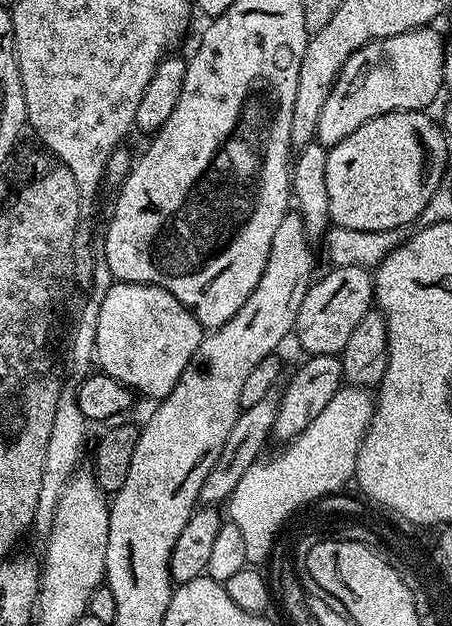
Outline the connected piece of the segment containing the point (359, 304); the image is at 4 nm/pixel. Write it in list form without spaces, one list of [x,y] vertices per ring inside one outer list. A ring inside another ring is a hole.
[[[342,264],[328,269],[330,272],[325,277],[314,279],[309,285],[307,294],[303,298],[303,306],[299,306],[299,318],[295,329],[295,340],[301,343],[301,348],[309,356],[327,354],[338,355],[347,346],[347,338],[355,331],[355,326],[363,322],[365,315],[371,310],[373,299],[373,276],[368,267],[360,264]]]

